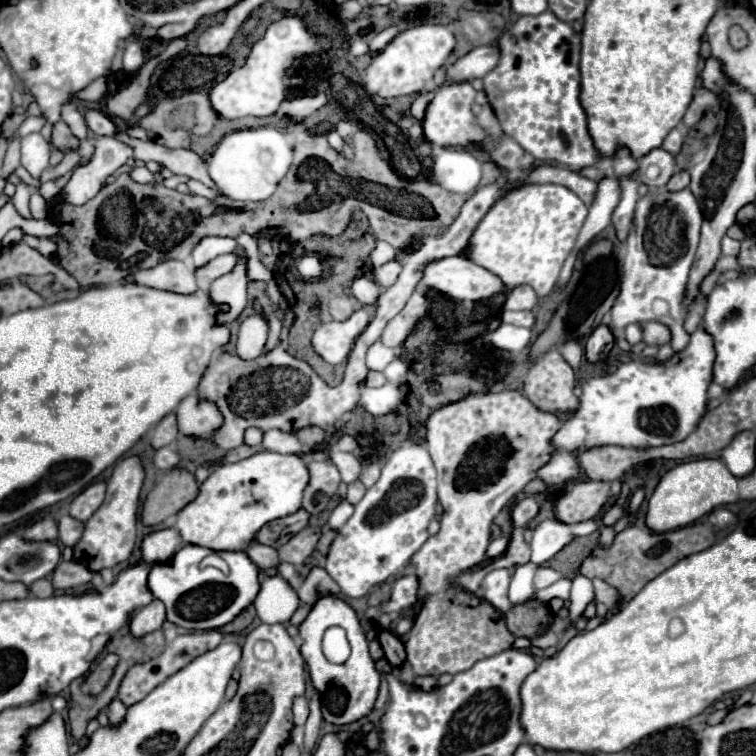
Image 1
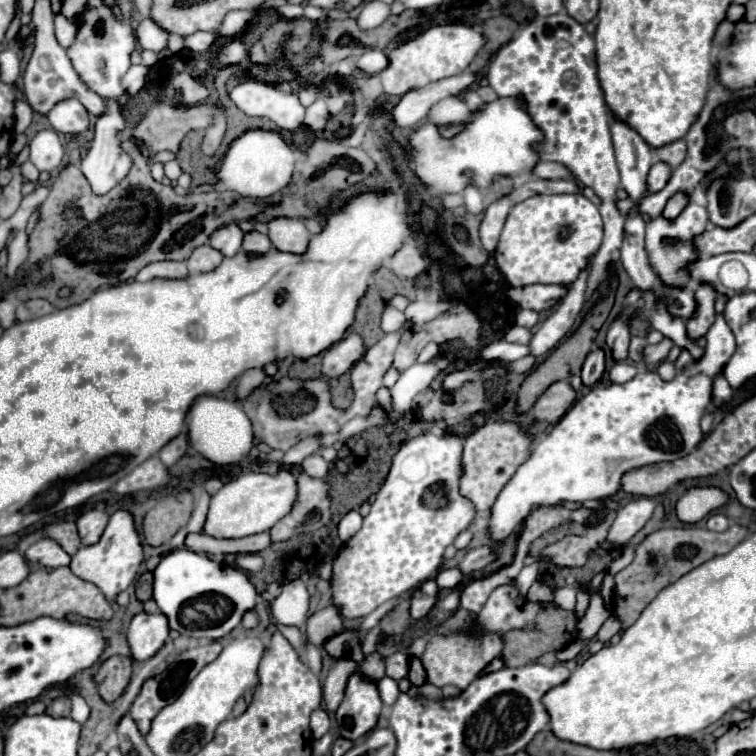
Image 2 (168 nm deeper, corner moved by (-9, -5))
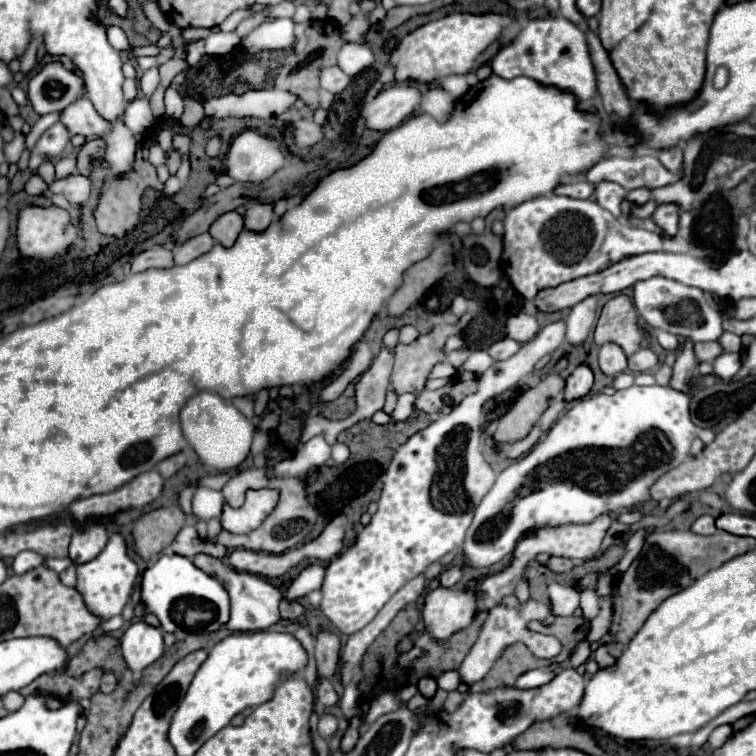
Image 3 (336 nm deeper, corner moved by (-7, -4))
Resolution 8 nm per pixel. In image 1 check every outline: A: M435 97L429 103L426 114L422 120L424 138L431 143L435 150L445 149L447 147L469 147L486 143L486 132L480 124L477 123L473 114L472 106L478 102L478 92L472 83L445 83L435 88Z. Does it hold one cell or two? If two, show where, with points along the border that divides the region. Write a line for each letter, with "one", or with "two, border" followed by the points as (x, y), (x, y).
A: one

